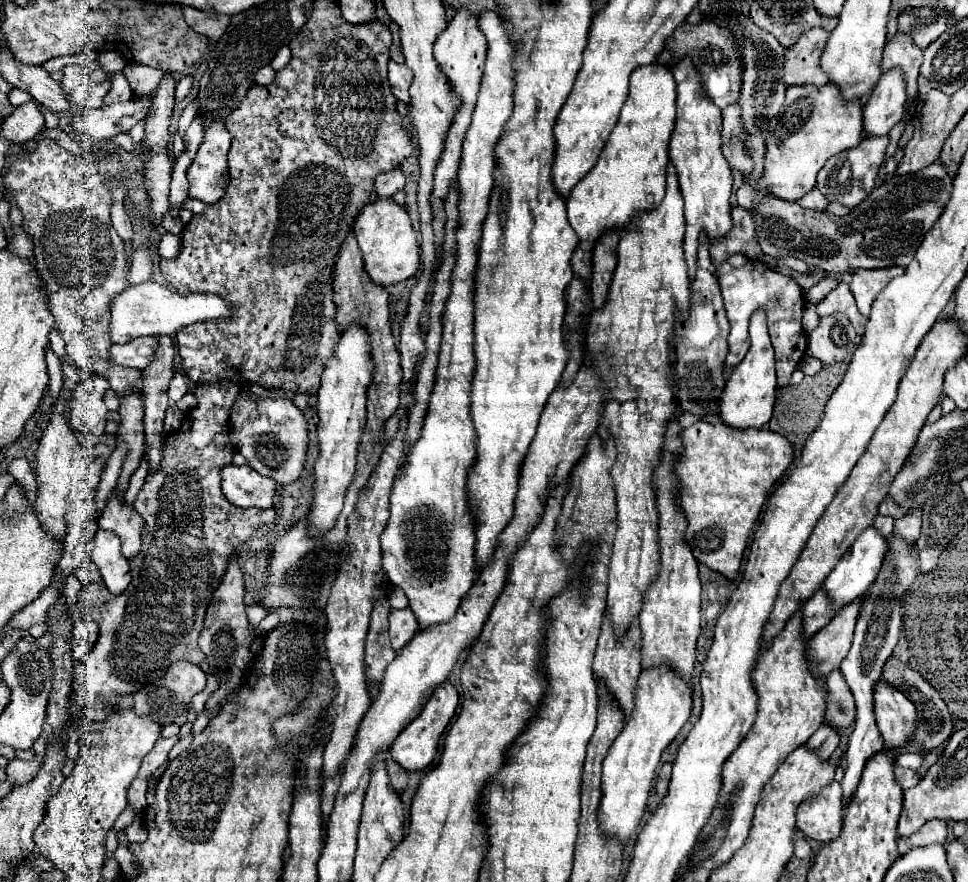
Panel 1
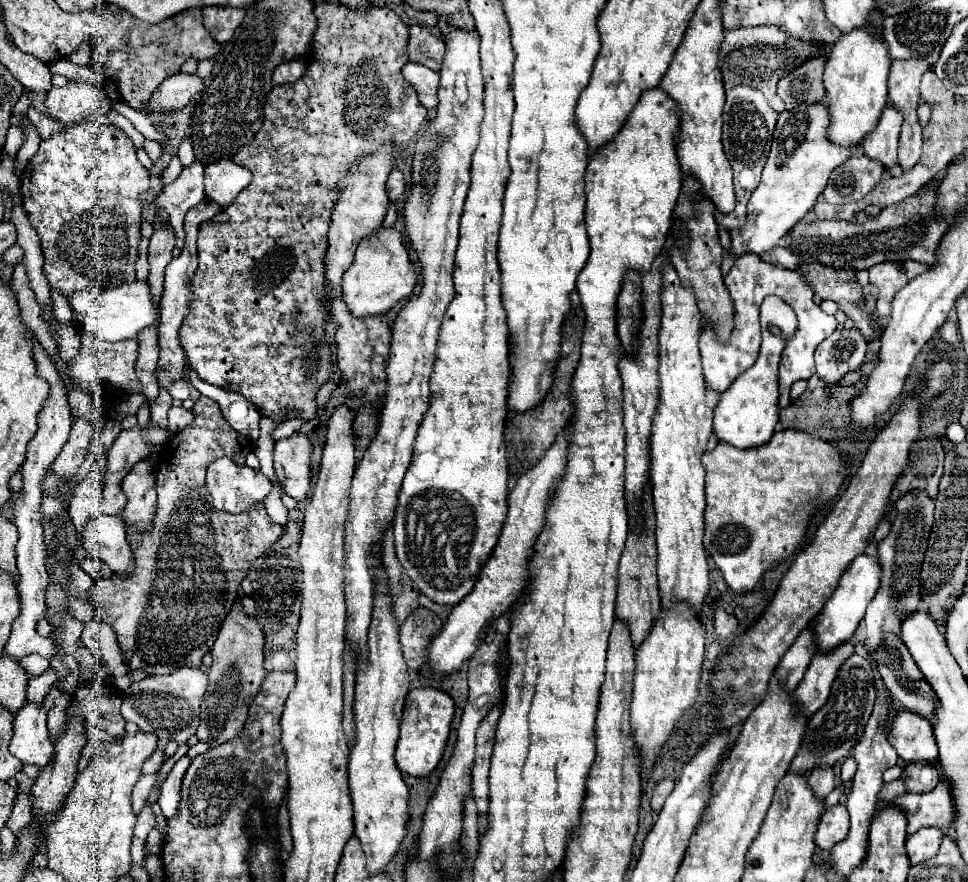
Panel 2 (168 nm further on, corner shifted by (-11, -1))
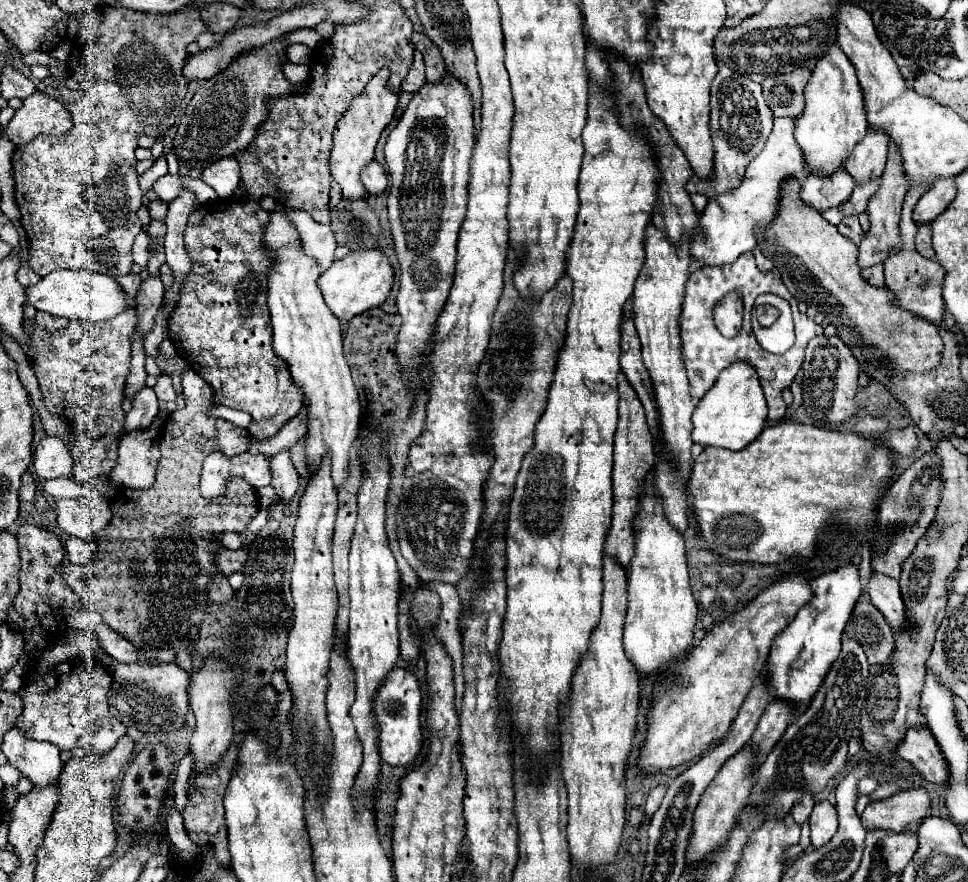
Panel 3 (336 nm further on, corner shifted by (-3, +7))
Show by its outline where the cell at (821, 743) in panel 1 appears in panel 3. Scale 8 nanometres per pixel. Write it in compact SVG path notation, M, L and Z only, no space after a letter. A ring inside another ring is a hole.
M803 796L803 800L801 800L799 804L795 804L793 810L791 810L793 820L795 820L797 824L805 824L805 822L809 820L809 816L811 816L813 804L815 804L815 802L813 802L813 796Z

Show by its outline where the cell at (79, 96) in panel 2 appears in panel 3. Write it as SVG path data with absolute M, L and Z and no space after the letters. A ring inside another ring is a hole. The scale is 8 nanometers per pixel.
M37 90L23 102L3 132L15 146L23 146L39 134L61 136L69 128L71 120L59 98Z

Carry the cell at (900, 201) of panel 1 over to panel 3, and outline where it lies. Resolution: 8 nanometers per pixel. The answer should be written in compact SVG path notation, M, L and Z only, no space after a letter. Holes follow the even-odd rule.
M921 224L919 230L917 230L917 252L925 258L935 258L935 252L933 252L933 246L931 246L931 226L929 224Z

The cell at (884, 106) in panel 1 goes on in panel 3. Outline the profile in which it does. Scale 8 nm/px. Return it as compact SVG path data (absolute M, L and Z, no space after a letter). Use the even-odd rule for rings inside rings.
M869 130L867 136L851 152L843 168L855 178L857 184L875 180L883 174L883 168L887 162L887 148L889 148L889 142L885 140L885 134Z

